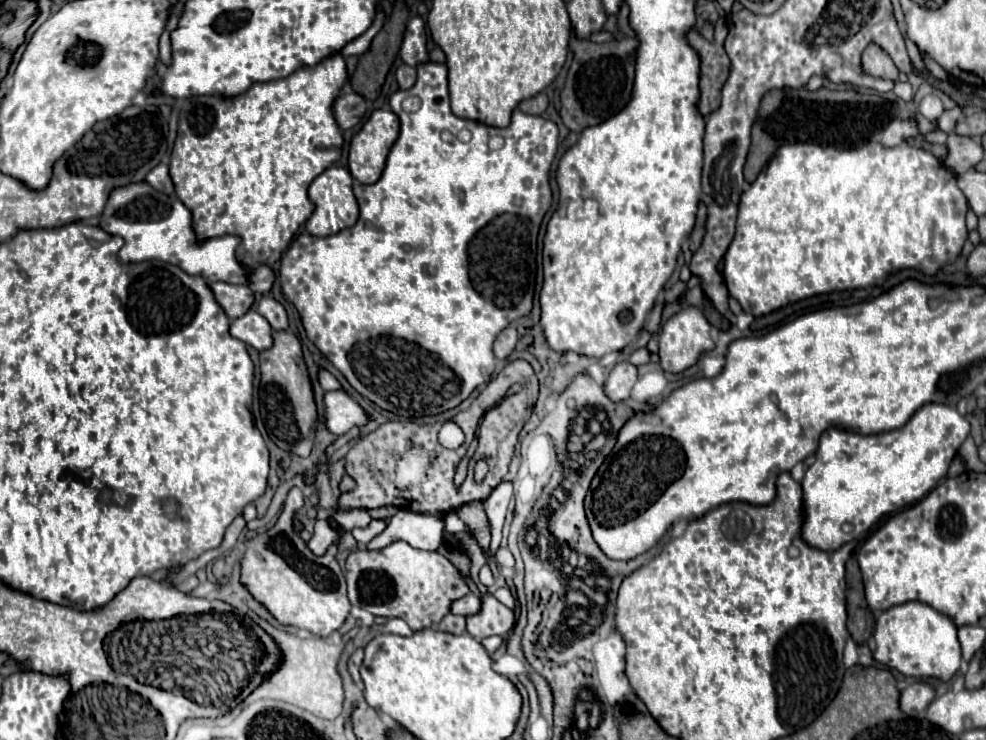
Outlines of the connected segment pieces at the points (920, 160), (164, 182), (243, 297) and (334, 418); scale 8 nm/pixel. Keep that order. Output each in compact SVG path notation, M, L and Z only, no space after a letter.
M875 137L857 149L819 145L813 141L787 143L775 151L775 155L771 157L765 171L761 171L757 175L757 179L749 185L747 191L743 191L743 195L739 199L737 231L735 231L735 237L733 237L727 253L725 253L725 271L723 271L725 283L727 283L729 293L743 307L743 311L753 313L753 315L765 315L765 313L771 313L783 305L795 303L795 301L811 297L811 295L883 285L889 275L893 275L901 269L915 269L923 275L935 275L943 265L953 263L959 257L963 243L967 241L967 225L965 225L967 209L969 209L967 199L965 199L963 191L957 187L957 177L933 153L929 153L925 149L917 149L907 143L887 149Z
M159 163L157 167L153 167L153 169L147 173L145 181L147 181L153 189L157 189L157 191L161 191L161 193L165 193L165 195L173 195L173 183L171 183L169 169L167 169L165 163Z
M211 283L209 285L217 303L223 307L225 315L231 319L241 317L253 307L253 291L247 285L231 285L231 283Z
M343 389L327 391L323 397L325 403L325 425L333 435L343 435L355 425L365 425L363 409L357 401L353 401Z

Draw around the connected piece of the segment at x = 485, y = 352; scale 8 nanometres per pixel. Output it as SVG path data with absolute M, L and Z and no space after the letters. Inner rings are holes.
M421 63L417 65L417 83L409 91L397 91L391 95L389 105L393 113L401 121L401 133L387 157L385 171L381 179L373 185L353 183L355 197L361 207L359 221L329 237L315 237L309 233L299 233L287 253L281 259L279 279L283 293L289 301L297 307L305 333L309 341L333 363L333 367L349 381L349 385L363 393L369 401L375 401L381 409L387 409L399 417L427 417L437 415L447 409L457 407L463 399L471 395L475 387L489 381L495 369L495 355L493 355L493 341L505 325L511 325L515 319L527 315L533 305L533 291L535 291L535 251L537 251L537 233L539 225L551 207L551 189L549 189L549 169L553 157L557 153L557 125L553 121L545 121L541 117L533 117L523 113L521 109L513 111L511 125L507 129L493 129L481 125L477 121L459 119L451 113L449 107L449 91L447 91L447 67L443 63ZM409 95L417 95L421 99L421 109L415 113L405 113L401 109L401 101ZM501 135L505 145L499 151L491 151L487 147L489 137Z

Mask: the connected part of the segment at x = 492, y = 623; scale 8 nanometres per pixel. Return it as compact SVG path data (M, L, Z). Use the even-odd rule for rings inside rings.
M485 595L481 613L467 617L467 633L477 641L483 641L491 635L507 637L515 625L515 615L503 603L499 603L493 595Z

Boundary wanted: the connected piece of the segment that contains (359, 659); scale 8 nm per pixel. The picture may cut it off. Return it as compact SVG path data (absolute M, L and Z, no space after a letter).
M355 649L355 653L349 659L349 671L355 677L355 681L361 681L359 679L359 667L361 667L361 663L363 663L363 649Z

